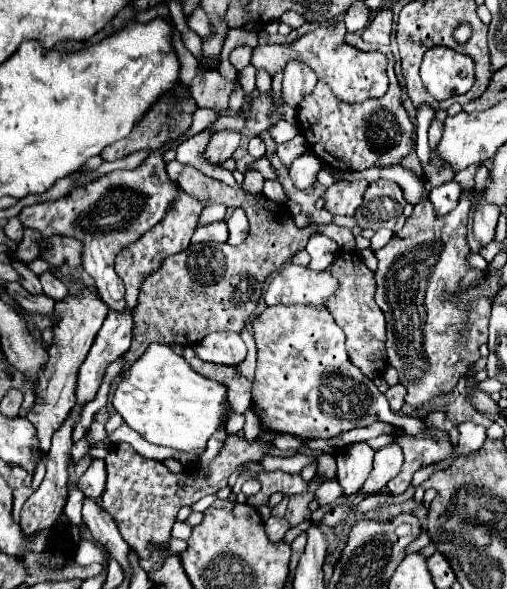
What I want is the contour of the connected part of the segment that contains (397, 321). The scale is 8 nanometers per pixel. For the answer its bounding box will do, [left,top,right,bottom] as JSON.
[374,192,491,408]

